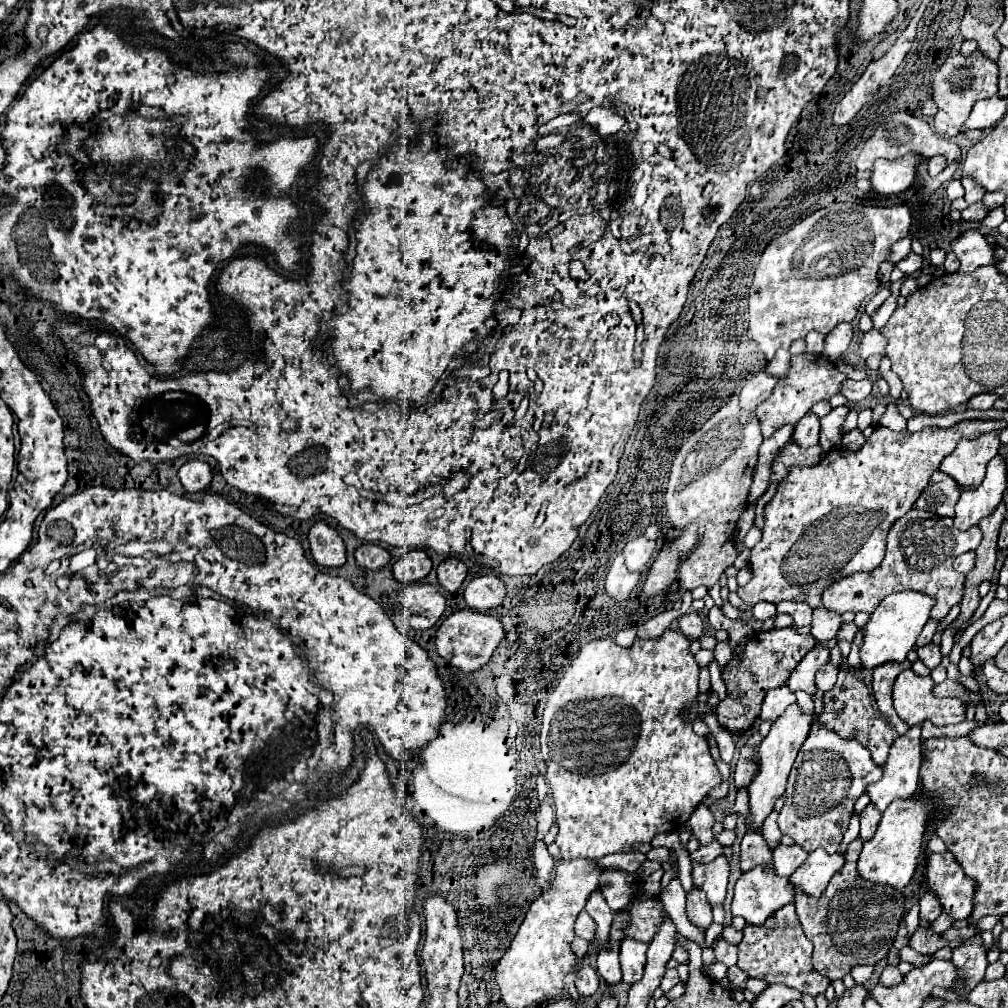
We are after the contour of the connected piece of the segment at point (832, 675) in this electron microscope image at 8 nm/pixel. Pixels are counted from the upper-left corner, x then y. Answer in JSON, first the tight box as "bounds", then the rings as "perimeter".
{"bounds":[816,662,838,692],"perimeter":[[[826,662],[818,672],[816,672],[816,686],[822,692],[828,692],[834,688],[836,684],[836,676],[838,676],[838,666],[832,662]]]}

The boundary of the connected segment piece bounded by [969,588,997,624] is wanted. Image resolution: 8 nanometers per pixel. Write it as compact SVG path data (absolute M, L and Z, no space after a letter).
M997 588L990 589L989 593L982 598L979 607L973 614L972 618L969 620L970 624L974 623L976 620L978 620L978 618L982 617L982 615L984 614L990 603L996 598L996 589Z

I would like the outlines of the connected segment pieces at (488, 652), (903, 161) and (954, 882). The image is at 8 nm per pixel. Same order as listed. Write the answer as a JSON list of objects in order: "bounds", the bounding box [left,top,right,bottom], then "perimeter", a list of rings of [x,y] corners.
[{"bounds":[436,610,504,672],"perimeter":[[[458,610],[452,616],[448,616],[436,634],[436,650],[438,654],[450,662],[454,668],[460,668],[464,672],[474,672],[488,664],[492,658],[498,642],[502,640],[504,630],[502,622],[490,614],[474,612],[474,610]]]},{"bounds":[870,154,918,196],"perimeter":[[[906,154],[896,160],[878,158],[870,176],[874,194],[894,196],[906,192],[914,182],[914,164],[918,164],[918,154]]]},{"bounds":[924,852,976,920],"perimeter":[[[950,852],[930,854],[924,874],[928,888],[938,894],[946,914],[956,920],[966,920],[972,914],[976,882],[964,874]]]}]

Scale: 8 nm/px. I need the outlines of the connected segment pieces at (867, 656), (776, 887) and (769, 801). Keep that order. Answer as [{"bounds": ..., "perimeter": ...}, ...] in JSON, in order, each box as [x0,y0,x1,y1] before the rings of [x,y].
[{"bounds":[860,592,936,668],"perimeter":[[[898,592],[886,596],[870,616],[870,622],[864,626],[866,638],[860,650],[862,666],[876,668],[886,662],[904,662],[906,654],[914,648],[924,624],[930,620],[930,610],[934,608],[934,604],[936,602],[932,596],[924,596],[920,592]]]},{"bounds":[732,866,794,926],"perimeter":[[[758,866],[744,872],[734,888],[732,916],[742,916],[748,924],[762,926],[782,906],[794,902],[788,878],[774,872],[772,866]]]},{"bounds":[746,702,816,832],"perimeter":[[[794,702],[774,724],[772,724],[772,730],[770,734],[762,740],[762,744],[758,746],[758,752],[760,752],[760,770],[758,774],[754,776],[748,792],[750,792],[750,814],[746,818],[746,830],[752,830],[752,832],[760,832],[762,828],[762,822],[766,820],[766,816],[774,810],[774,804],[776,800],[784,794],[786,790],[786,780],[788,780],[788,774],[792,770],[792,764],[796,760],[796,754],[798,754],[798,748],[804,744],[804,740],[808,738],[808,732],[810,732],[810,726],[814,722],[816,714],[814,712],[802,712],[800,706]]]}]

